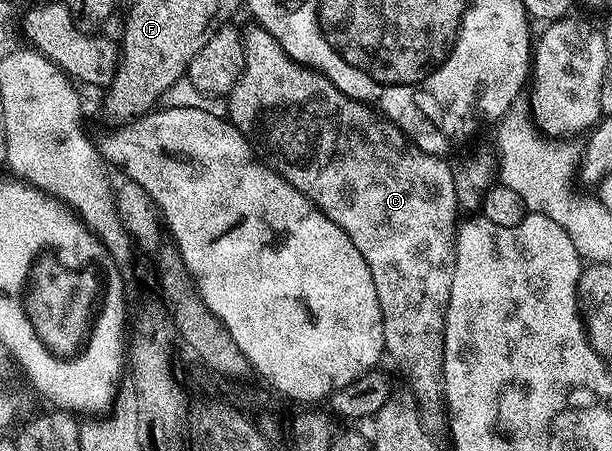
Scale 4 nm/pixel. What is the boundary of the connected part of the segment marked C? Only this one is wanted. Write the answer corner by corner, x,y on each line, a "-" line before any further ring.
251,26
245,29
242,37
244,42
244,58
246,65
242,71
242,77
238,80
233,91
228,97
228,119
230,123
235,124
250,141
251,145
260,147
266,151
265,159
275,172
280,173
285,180
296,190
300,190
305,196
313,202
316,207
322,211
364,254
364,262
368,262
368,270
372,270
372,282
376,286
376,298
380,298
380,314
384,322
384,338
386,339
386,352
396,363
402,367
402,372
406,375
409,391
414,393
418,399
418,408
422,411
422,421
424,426
431,430
445,427
445,409
444,397
442,394
442,370
444,368
444,322
446,321
446,307
448,298
452,294
452,274
454,273
454,234
460,223
460,205
458,195
456,194
456,182
454,181
454,170
443,157
432,156
420,150
414,145
400,129
394,125
391,120
379,114
368,104
361,104
358,100
353,100
344,95
332,82
328,82
326,77
311,68
303,68
301,64
295,63
288,53
268,34
268,30
257,26

